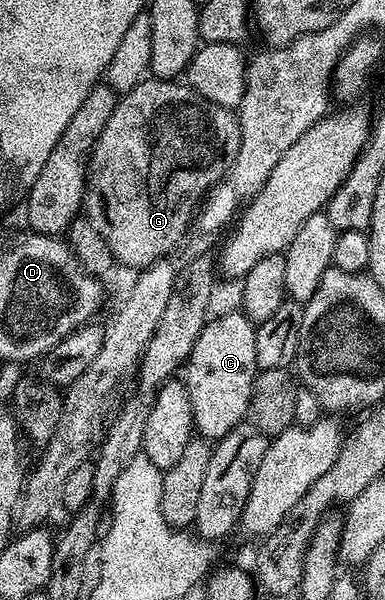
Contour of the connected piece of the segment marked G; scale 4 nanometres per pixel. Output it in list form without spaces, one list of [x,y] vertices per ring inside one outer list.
[[[146,79],[140,81],[130,93],[124,94],[118,100],[111,119],[107,119],[107,127],[103,127],[103,135],[99,135],[87,162],[87,196],[83,206],[84,216],[88,217],[95,227],[95,231],[99,231],[99,235],[103,235],[103,239],[107,239],[107,247],[111,247],[114,262],[121,264],[122,261],[127,268],[140,271],[161,258],[168,258],[171,254],[169,252],[184,239],[189,224],[191,226],[194,224],[195,214],[205,200],[206,194],[228,174],[239,153],[239,145],[240,123],[238,114],[234,110],[224,109],[207,99],[203,99],[203,95],[199,95],[194,89],[189,88],[188,84],[178,83],[173,79]]]

